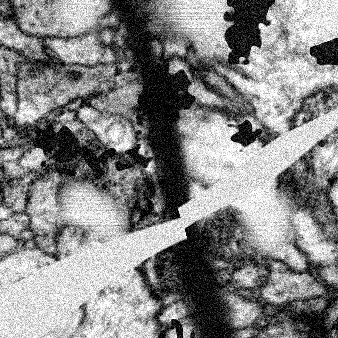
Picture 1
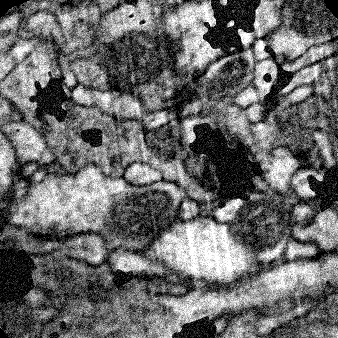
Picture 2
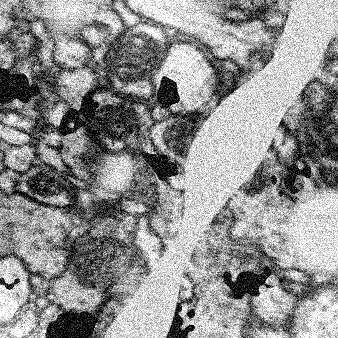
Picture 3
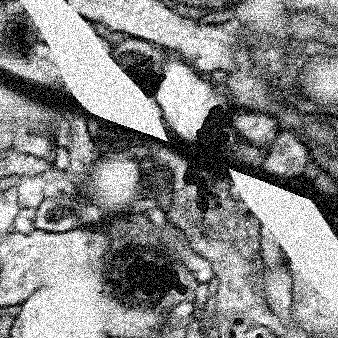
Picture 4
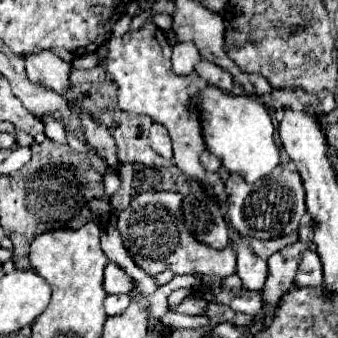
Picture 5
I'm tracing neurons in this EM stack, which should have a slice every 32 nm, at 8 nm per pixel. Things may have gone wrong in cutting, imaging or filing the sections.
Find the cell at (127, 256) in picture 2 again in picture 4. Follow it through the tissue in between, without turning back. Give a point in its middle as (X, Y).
(261, 132)

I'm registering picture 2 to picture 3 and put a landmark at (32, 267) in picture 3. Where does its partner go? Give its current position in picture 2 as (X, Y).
(185, 5)

